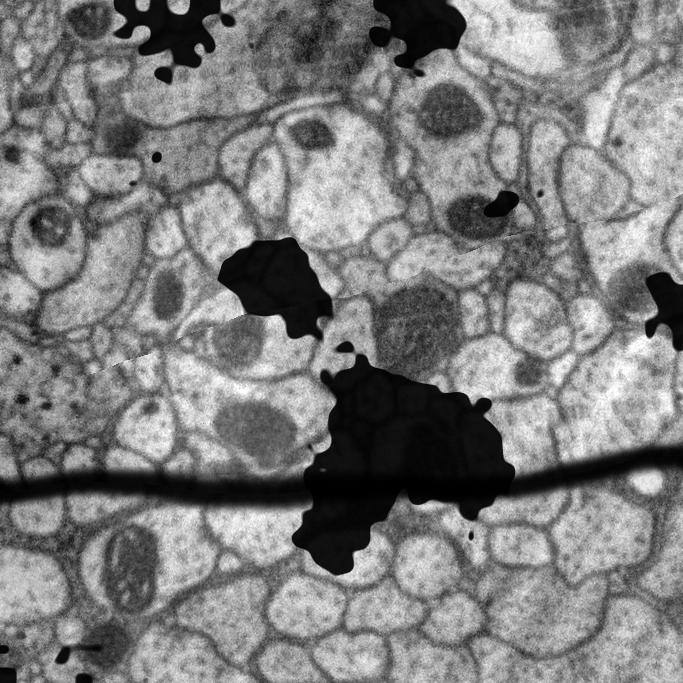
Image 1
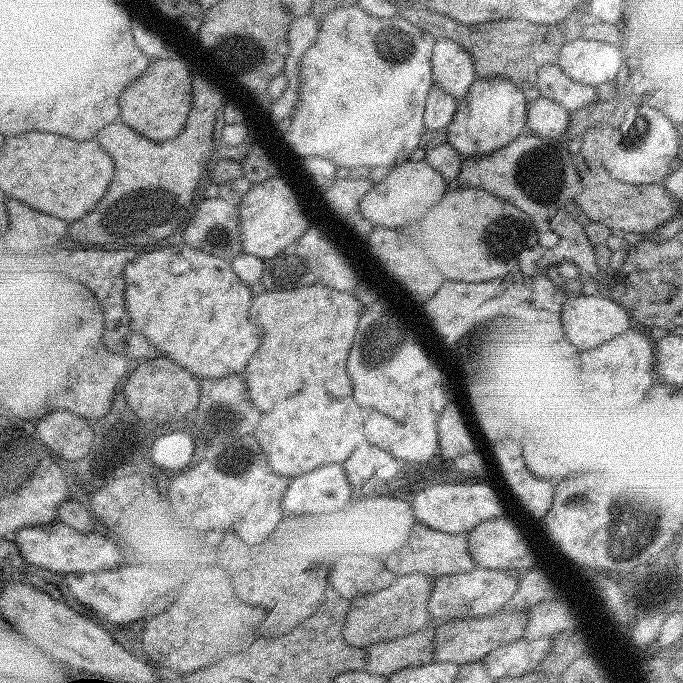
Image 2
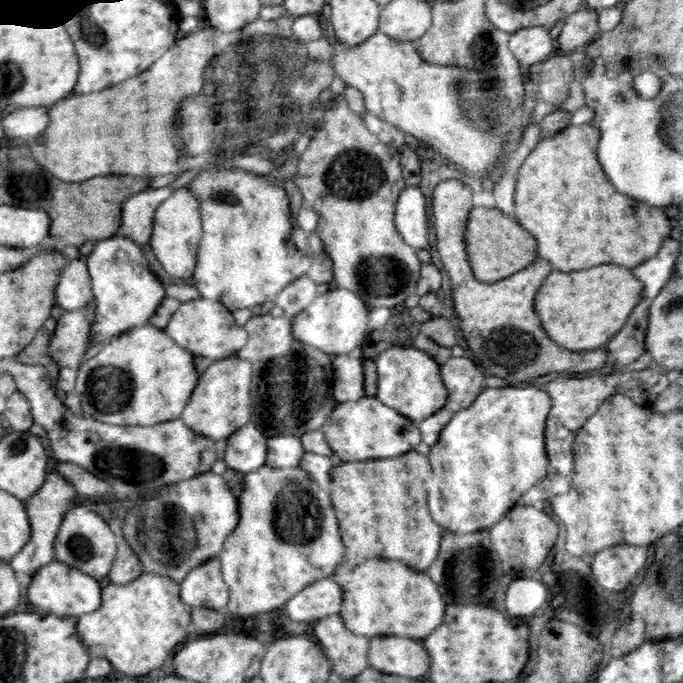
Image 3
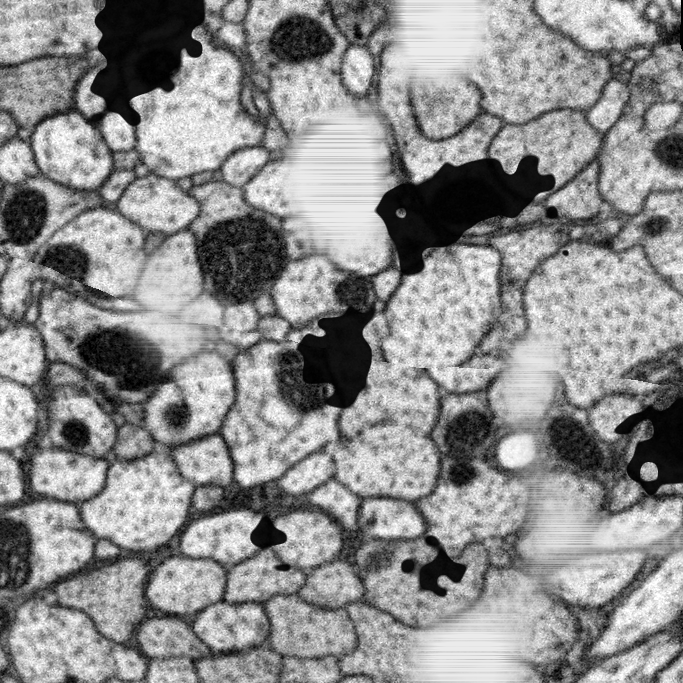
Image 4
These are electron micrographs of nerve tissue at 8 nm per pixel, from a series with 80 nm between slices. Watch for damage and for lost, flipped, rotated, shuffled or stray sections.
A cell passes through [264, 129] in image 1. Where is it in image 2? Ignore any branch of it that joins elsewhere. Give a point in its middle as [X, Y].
[452, 69]

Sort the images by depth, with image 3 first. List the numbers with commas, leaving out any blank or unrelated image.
3, 1, 4, 2

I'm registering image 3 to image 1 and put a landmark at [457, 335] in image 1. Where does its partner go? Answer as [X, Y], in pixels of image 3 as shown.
[329, 395]

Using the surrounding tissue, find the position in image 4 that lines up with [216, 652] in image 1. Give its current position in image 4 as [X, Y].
[99, 632]

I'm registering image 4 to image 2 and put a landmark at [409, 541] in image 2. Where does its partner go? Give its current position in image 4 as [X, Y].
[275, 559]

